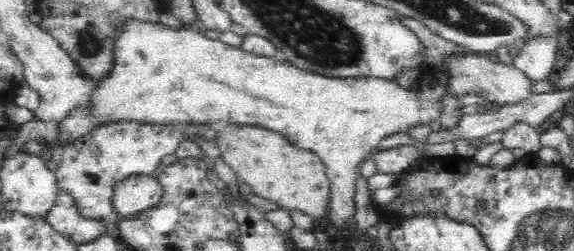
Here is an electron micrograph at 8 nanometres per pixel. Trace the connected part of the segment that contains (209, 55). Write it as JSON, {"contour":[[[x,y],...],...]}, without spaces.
{"contour":[[[127,23],[123,35],[115,41],[115,67],[109,78],[99,83],[95,91],[95,108],[91,113],[75,111],[59,125],[59,141],[69,138],[87,139],[90,129],[119,119],[137,120],[139,123],[185,124],[187,122],[216,123],[221,126],[261,126],[284,135],[301,149],[311,150],[322,158],[332,182],[332,211],[329,219],[337,227],[352,228],[355,205],[353,203],[356,169],[371,157],[376,146],[386,136],[406,132],[413,123],[429,123],[439,119],[434,101],[447,89],[448,77],[433,73],[422,80],[418,90],[407,90],[399,85],[375,78],[359,77],[335,79],[323,77],[295,67],[290,62],[259,57],[241,48],[232,48],[196,33],[190,27],[173,29],[163,24]]]}

